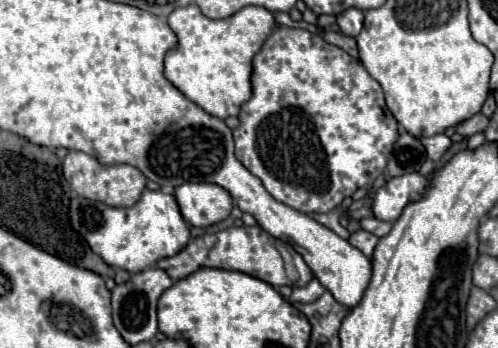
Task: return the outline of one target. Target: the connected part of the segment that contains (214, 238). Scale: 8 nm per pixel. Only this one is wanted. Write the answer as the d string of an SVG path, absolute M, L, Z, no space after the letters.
M253 225L253 227L229 227L229 229L223 229L223 231L217 231L217 233L205 233L201 237L195 237L177 255L159 259L157 267L165 269L173 281L183 279L183 277L191 275L197 269L213 267L213 269L241 271L241 273L257 277L257 279L261 279L261 281L265 281L265 283L269 283L273 287L281 287L281 285L291 285L289 279L287 279L287 275L285 275L281 249L287 249L291 253L291 257L293 257L293 263L295 263L295 267L299 271L297 285L307 285L313 279L313 275L311 275L311 269L307 267L307 263L303 261L303 257L297 251L293 251L291 245L281 243L279 239L271 237L259 225Z

